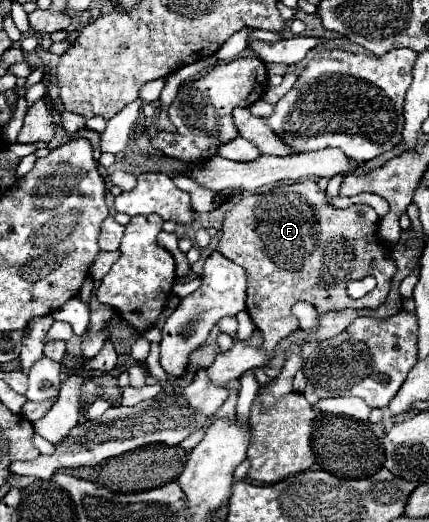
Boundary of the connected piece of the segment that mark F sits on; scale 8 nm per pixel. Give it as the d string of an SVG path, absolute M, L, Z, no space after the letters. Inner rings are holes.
M315 180L239 198L223 218L219 252L243 266L249 276L247 312L263 334L263 344L235 346L227 354L219 354L207 370L211 382L227 386L245 370L267 366L275 356L279 340L299 330L297 318L291 312L295 302L309 302L321 314L345 308L377 310L385 304L397 266L391 250L377 238L379 220L377 212L365 204L353 204L341 210L333 208ZM369 274L377 280L373 292L359 300L349 298L345 292L349 276Z

